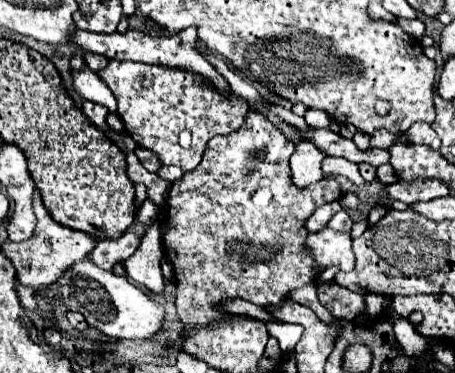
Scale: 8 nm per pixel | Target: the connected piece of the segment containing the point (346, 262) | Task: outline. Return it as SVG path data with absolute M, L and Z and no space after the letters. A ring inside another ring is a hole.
M323 229L321 233L309 233L307 247L313 253L313 259L321 267L339 265L341 271L353 271L355 267L355 255L351 249L351 233L341 233L333 229Z

